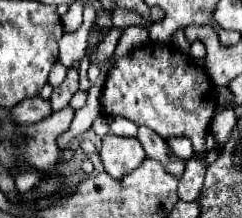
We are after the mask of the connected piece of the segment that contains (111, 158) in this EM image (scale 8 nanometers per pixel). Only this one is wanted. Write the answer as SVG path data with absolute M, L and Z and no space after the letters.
M107 135L103 139L103 147L99 155L105 165L105 171L115 179L135 171L147 159L137 139L119 137L119 135Z

